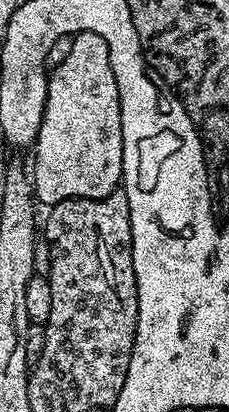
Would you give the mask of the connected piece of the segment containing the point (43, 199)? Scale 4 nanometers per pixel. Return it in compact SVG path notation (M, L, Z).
M90 31L77 32L73 43L63 63L52 68L43 121L31 151L33 193L41 205L68 199L102 199L118 190L121 183L123 129L109 43Z

